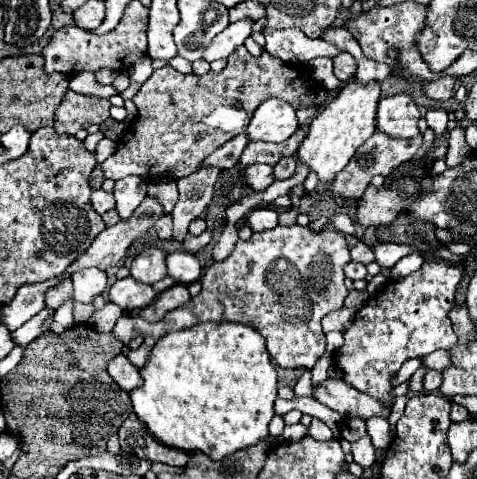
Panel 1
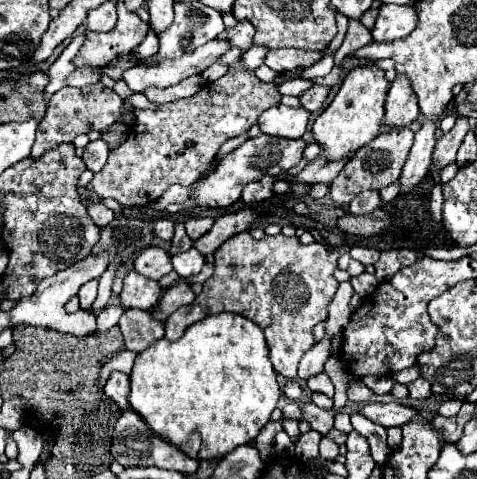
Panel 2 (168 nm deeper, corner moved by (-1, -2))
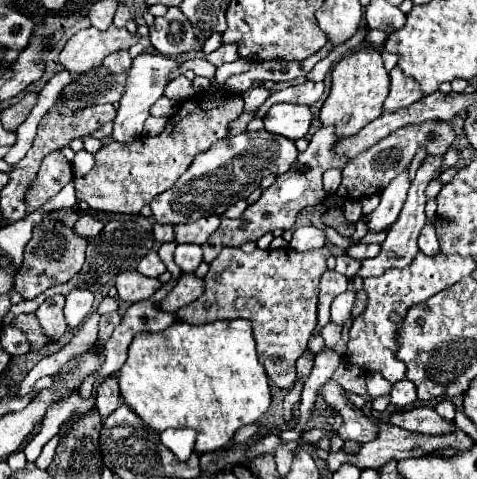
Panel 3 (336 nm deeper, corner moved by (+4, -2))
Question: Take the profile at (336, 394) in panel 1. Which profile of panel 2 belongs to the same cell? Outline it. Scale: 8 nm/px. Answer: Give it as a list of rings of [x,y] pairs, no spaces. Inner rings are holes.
[[[369,402],[369,404],[359,406],[359,414],[367,416],[369,420],[373,420],[373,422],[385,426],[385,428],[403,426],[405,422],[411,422],[417,416],[417,412],[413,408],[397,404],[397,402],[389,402],[389,404]]]

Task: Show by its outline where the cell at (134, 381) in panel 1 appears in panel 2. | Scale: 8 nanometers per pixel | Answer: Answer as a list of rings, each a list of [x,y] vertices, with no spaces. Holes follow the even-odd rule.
[[[115,372],[111,374],[111,378],[107,380],[103,392],[121,408],[127,410],[129,402],[127,402],[127,394],[129,394],[129,376],[123,372]]]

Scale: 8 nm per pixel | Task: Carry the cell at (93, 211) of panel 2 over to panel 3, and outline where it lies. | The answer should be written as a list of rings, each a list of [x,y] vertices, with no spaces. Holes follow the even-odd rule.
[[[82,214],[82,216],[78,218],[78,222],[74,224],[74,232],[80,234],[80,236],[84,236],[84,238],[96,236],[102,228],[104,228],[104,222],[100,222],[100,220],[98,220],[96,216],[92,216],[92,214]]]

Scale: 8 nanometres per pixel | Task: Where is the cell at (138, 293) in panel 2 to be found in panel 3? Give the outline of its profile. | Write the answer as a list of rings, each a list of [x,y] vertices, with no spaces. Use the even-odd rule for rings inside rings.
[[[122,272],[116,278],[116,290],[118,290],[118,298],[134,304],[140,300],[148,300],[162,284],[156,278],[148,278],[142,276],[140,272]]]

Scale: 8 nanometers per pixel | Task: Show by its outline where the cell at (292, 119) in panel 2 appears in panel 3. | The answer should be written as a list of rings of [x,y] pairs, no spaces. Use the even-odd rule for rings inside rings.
[[[274,104],[264,116],[264,128],[272,134],[286,136],[290,140],[304,138],[312,122],[312,112],[308,106],[296,104]]]

